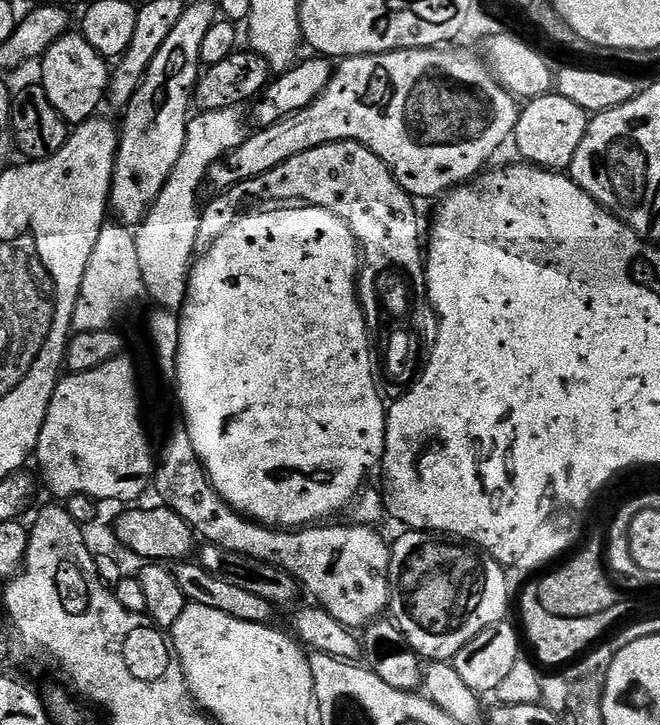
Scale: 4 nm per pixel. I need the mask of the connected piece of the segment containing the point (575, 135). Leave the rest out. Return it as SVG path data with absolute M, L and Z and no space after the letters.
M549 94L542 97L529 99L521 107L520 117L516 123L514 133L514 145L520 151L519 159L538 168L547 168L549 170L568 170L571 169L574 154L578 154L578 145L588 129L589 113L582 110L582 106L574 106L570 98L559 94Z

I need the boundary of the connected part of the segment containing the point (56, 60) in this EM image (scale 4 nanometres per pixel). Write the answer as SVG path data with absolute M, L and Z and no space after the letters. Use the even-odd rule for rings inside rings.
M83 34L72 35L58 37L50 50L46 50L38 64L38 80L54 110L58 110L60 117L67 120L69 125L75 126L83 120L93 119L97 115L96 107L105 103L110 88L110 64L105 57L97 54L90 42L86 42Z

